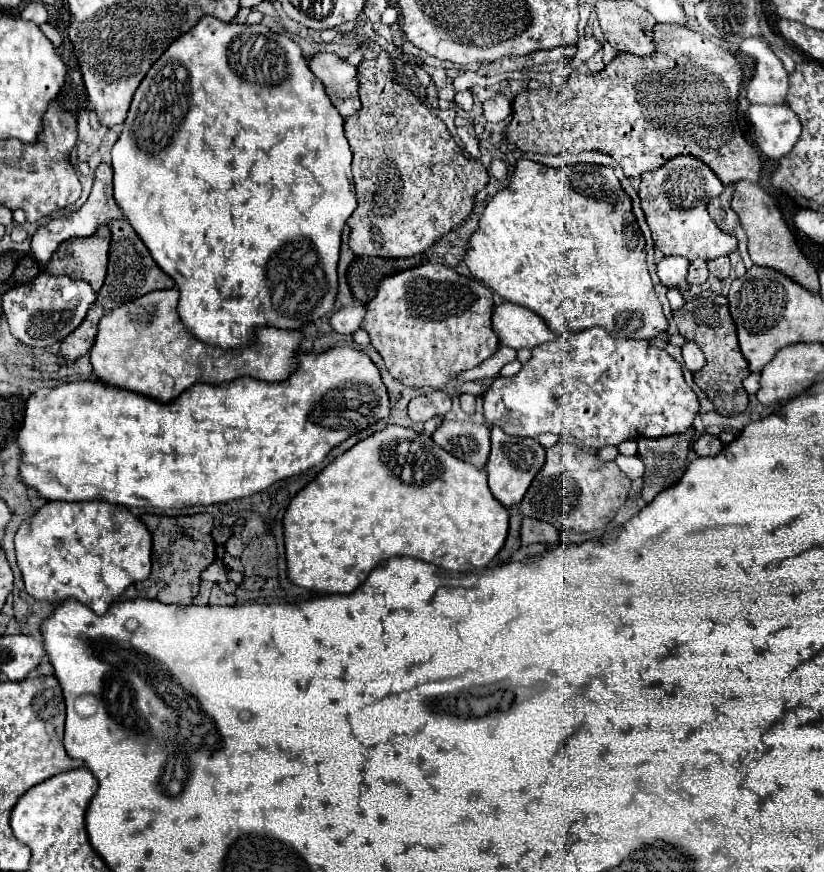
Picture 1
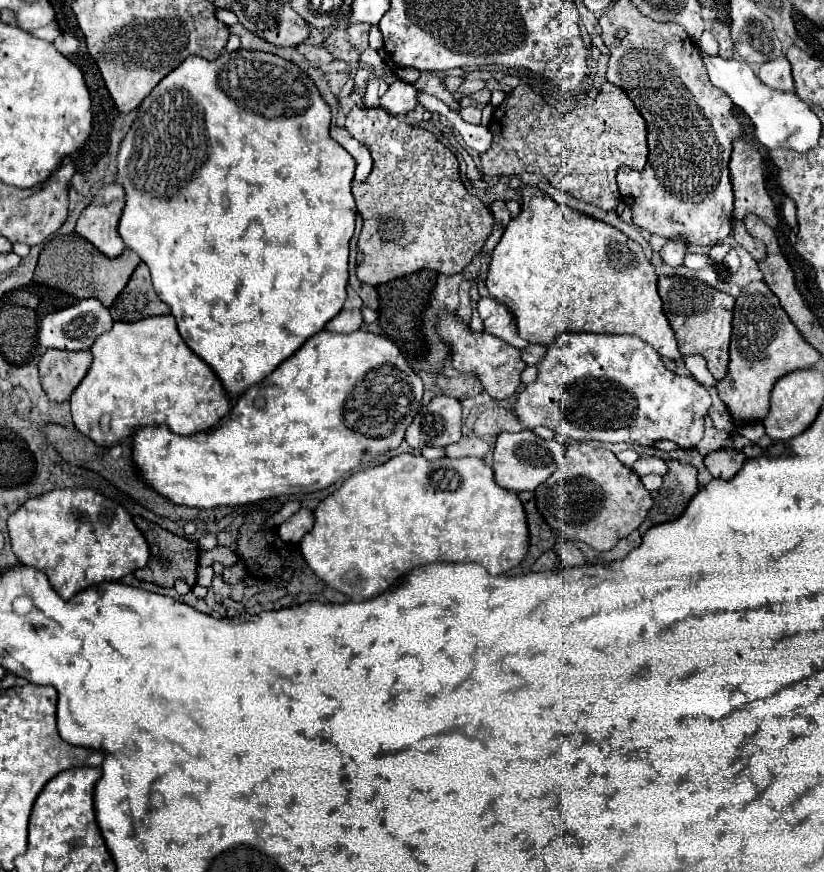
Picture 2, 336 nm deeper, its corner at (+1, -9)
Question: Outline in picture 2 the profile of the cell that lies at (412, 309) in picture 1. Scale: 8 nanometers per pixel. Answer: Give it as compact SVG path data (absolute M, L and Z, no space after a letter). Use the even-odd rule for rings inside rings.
M443 312L437 318L437 334L441 336L441 340L445 340L445 344L449 344L453 368L459 372L475 374L483 390L493 400L505 400L519 390L519 384L521 384L519 376L527 364L521 360L521 352L517 348L499 340L497 336L491 336L485 332L473 332L457 314L451 314L451 312Z

